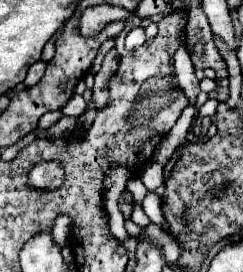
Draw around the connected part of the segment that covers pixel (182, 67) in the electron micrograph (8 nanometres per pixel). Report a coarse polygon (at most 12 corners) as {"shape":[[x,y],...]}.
{"shape":[[179,43],[173,65],[175,79],[189,103],[195,105],[199,79],[193,63]]}

